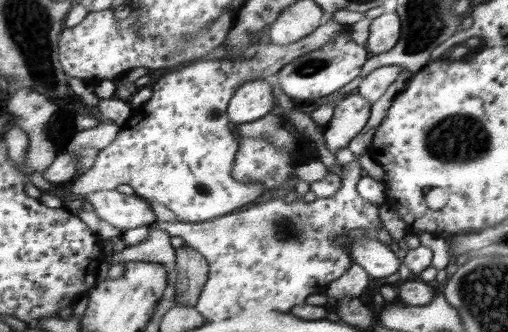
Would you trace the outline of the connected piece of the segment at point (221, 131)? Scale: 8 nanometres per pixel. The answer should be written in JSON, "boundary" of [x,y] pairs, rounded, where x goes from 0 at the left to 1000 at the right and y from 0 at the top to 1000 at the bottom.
{"boundary":[[[640,60],[618,96],[563,139],[510,130],[498,175],[439,169],[423,181],[388,181],[356,211],[325,223],[303,253],[301,286],[293,304],[262,325],[258,346],[234,389],[234,407],[191,464],[187,494],[179,497],[177,512],[154,530],[124,572],[140,584],[173,587],[183,575],[222,572],[234,557],[252,554],[270,593],[280,593],[295,611],[313,608],[344,645],[346,663],[368,669],[406,666],[490,614],[494,602],[510,596],[524,563],[514,548],[494,551],[494,542],[490,551],[465,548],[455,530],[455,500],[470,452],[470,419],[455,407],[455,386],[451,386],[449,313],[455,292],[484,247],[520,238],[541,223],[581,175],[636,139],[683,81],[675,69]]]}

